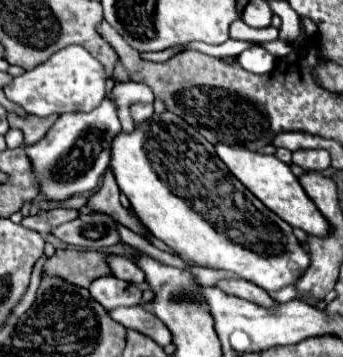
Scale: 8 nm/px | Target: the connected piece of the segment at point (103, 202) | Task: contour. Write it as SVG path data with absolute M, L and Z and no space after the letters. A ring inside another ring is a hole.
M108 170L108 172L104 174L104 184L102 184L102 188L90 198L88 206L94 208L94 210L98 210L98 212L102 212L102 214L112 216L116 222L120 222L122 226L130 228L134 234L138 234L138 236L142 236L142 238L148 240L146 228L120 204L118 196L120 196L118 184L116 184L116 180L114 180L114 174Z

